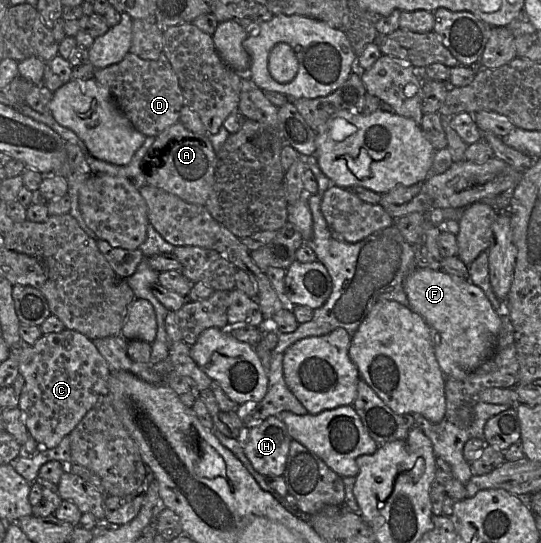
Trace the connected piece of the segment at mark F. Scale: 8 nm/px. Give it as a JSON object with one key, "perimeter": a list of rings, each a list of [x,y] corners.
{"perimeter":[[[417,267],[407,276],[404,290],[409,307],[419,314],[430,328],[435,356],[446,378],[462,379],[492,356],[501,328],[501,317],[480,287],[466,278],[452,276],[442,270]]]}

